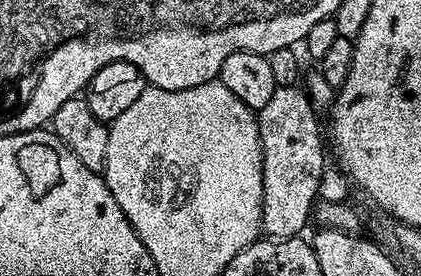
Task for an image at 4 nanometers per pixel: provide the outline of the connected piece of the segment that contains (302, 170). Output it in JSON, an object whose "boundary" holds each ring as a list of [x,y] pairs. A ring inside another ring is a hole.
{"boundary":[[[281,84],[276,88],[274,95],[270,95],[270,100],[266,102],[266,107],[259,109],[256,119],[262,147],[262,229],[272,239],[298,237],[305,232],[303,229],[307,227],[308,219],[310,223],[314,206],[321,196],[320,180],[324,177],[326,141],[320,138],[320,121],[316,118],[318,109],[307,92],[299,84],[296,85]]]}

